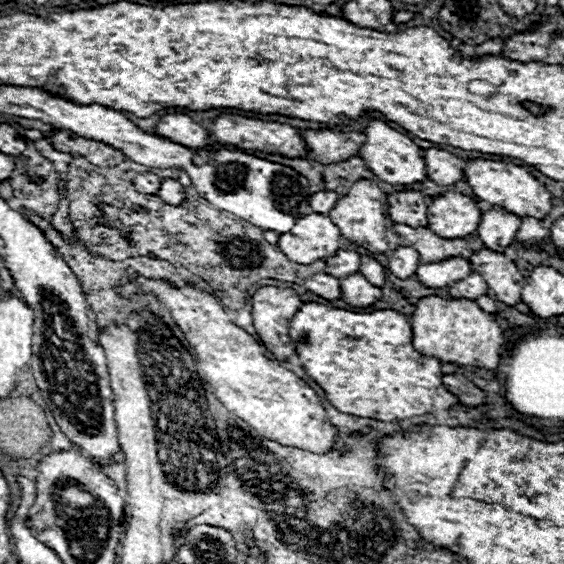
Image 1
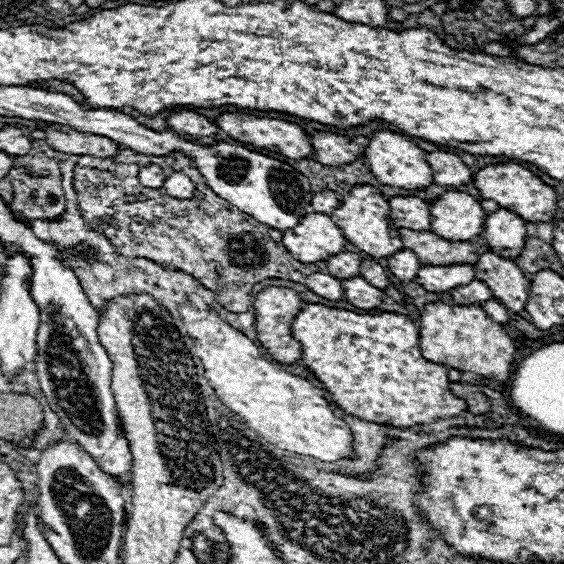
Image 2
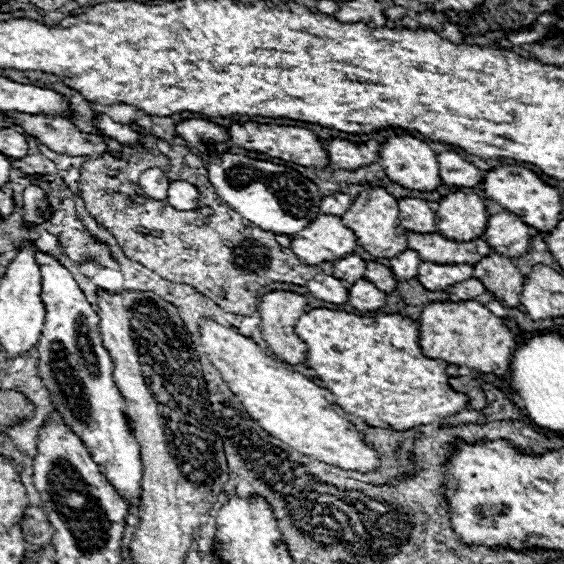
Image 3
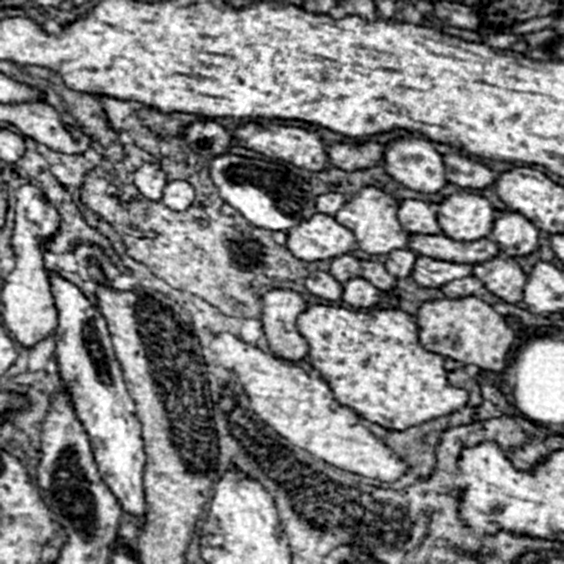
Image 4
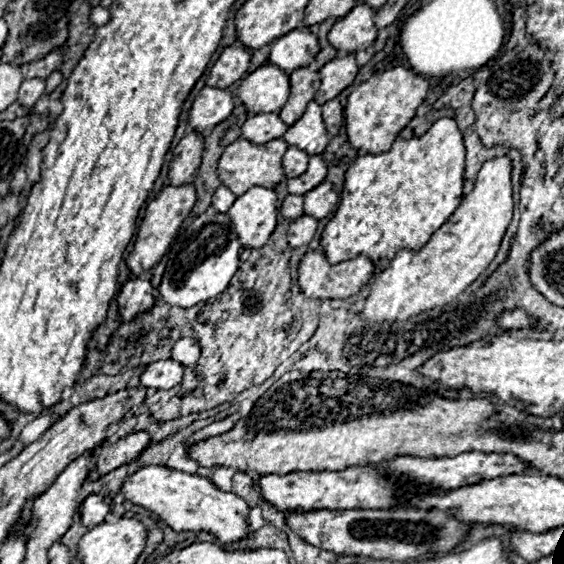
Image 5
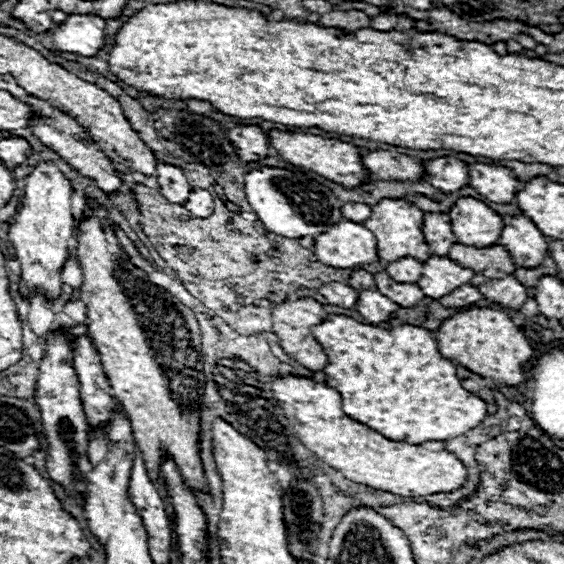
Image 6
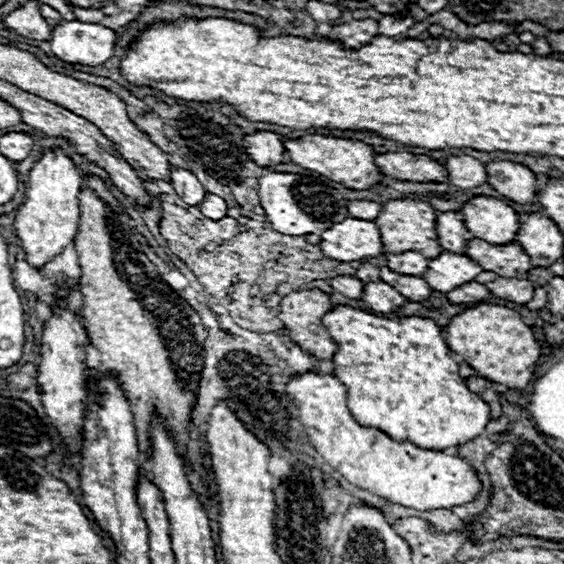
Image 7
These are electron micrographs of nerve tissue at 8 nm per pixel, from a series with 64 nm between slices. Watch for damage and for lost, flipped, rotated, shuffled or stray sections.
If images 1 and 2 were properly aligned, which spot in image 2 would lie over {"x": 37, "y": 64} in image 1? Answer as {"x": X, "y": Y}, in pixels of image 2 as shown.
{"x": 48, "y": 71}

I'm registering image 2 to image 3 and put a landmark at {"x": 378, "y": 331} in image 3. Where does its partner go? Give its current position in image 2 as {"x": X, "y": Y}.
{"x": 380, "y": 331}

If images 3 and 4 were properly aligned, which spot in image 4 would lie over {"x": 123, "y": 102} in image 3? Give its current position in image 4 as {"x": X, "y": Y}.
{"x": 119, "y": 101}

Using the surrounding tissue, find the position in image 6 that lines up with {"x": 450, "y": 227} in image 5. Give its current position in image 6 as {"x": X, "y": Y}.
{"x": 374, "y": 436}

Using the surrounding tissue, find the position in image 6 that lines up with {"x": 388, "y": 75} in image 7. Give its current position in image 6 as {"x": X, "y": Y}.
{"x": 378, "y": 71}

